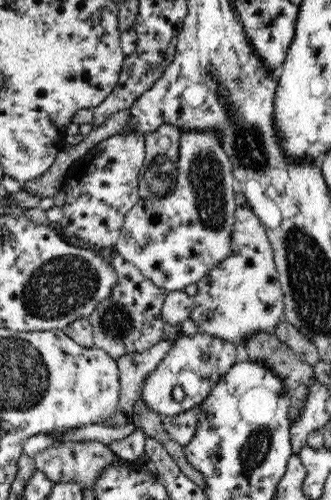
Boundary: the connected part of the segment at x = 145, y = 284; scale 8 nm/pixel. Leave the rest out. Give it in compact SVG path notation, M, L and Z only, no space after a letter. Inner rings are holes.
M114 249L109 251L109 255L110 264L118 274L118 285L112 291L110 300L98 303L98 308L90 315L89 320L95 345L116 360L130 353L148 351L164 337L164 327L167 323L162 318L162 305L168 291L154 285L140 269L125 261Z

